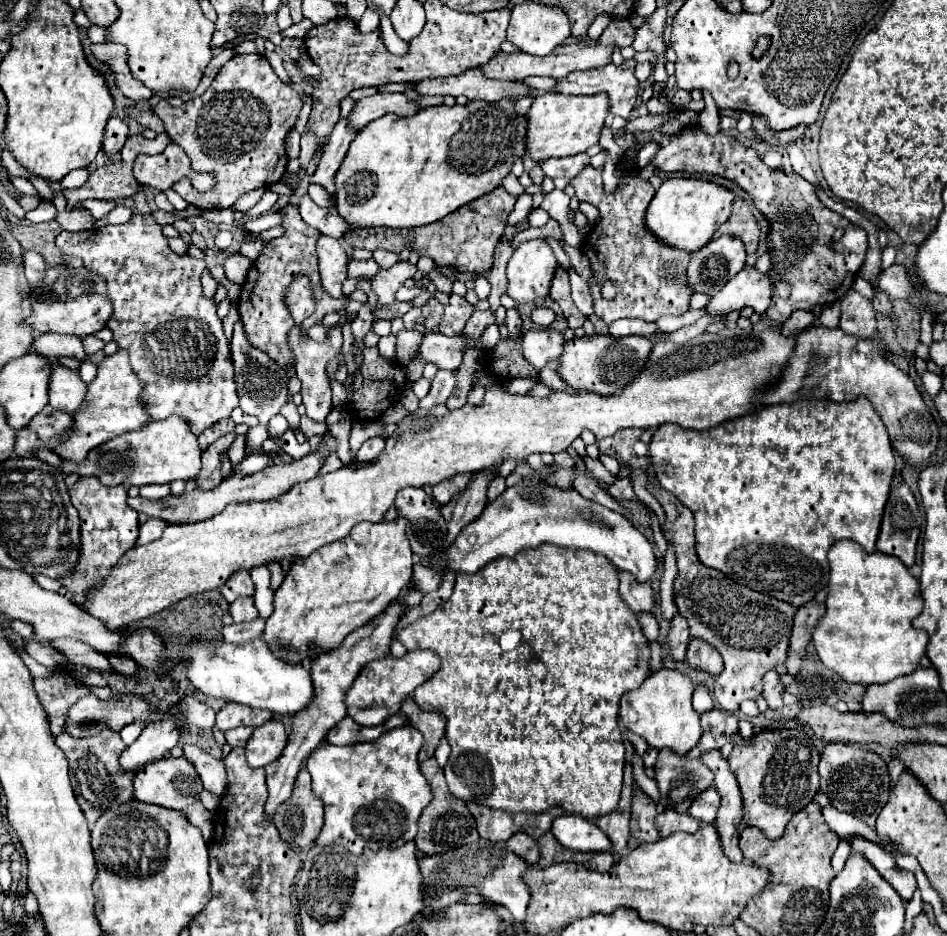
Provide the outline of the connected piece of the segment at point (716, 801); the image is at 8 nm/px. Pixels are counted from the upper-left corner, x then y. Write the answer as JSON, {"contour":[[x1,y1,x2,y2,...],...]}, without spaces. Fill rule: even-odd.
{"contour":[[714,787,710,789,704,789,704,793,700,793,690,809,688,809,688,815,690,817,696,817,698,821,704,821,704,823,712,823,716,819,716,809,720,805,720,795,716,793]]}

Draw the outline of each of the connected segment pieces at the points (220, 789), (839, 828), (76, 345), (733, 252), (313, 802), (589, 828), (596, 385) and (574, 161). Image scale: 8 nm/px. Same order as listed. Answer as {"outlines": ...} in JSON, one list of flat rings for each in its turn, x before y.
{"outlines":[[[184,745,184,755,196,767,196,773,200,775,200,779,204,783,204,789,220,797,226,789,224,763,220,759,214,759,212,755,204,753,196,745]],[[832,805,822,807,822,815,824,815,828,827,830,827,838,837,844,837,844,839,846,839,846,837,852,837,852,833,860,833,862,837,868,837,868,839,874,841,874,843,884,841,882,837,878,837,876,831,868,829,862,821,856,821,856,817,852,817,850,813,842,813,842,811,834,809]],[[56,333,36,335,32,341,32,351,46,357,46,359,60,359,60,357,74,357,84,361,84,347,80,337,64,337]],[[730,235,712,239,704,249,692,253,686,269,688,287,694,293,714,295,720,291,736,273,744,269,746,251,744,243]],[[304,767,298,771,292,797,276,809,272,821,282,841,294,849,310,847,320,835,324,825,324,805,320,805,320,799,312,793,310,777]],[[562,815,554,819,552,833,564,847,574,851,604,853,612,849,608,835,602,833,596,823,590,823,578,815]],[[592,335,578,337,564,343,564,351,558,357,556,373,562,381,572,389,592,389,594,393,612,393,612,389,620,389,640,373,648,353,652,351,652,343,644,337,628,335,628,337,612,337,612,335]],[[586,153,580,155,572,155,572,157,564,157,564,159,552,159,552,161,544,161,544,165,540,165,546,173,546,177,550,177,556,185,556,189,564,189,584,167,590,165,590,157]]]}

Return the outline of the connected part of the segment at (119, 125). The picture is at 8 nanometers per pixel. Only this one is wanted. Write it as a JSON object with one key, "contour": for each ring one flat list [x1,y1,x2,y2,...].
{"contour":[[110,117,108,123,106,123,104,141,102,141,104,157,106,159,114,157,122,149,122,145,124,145,126,139,128,139,128,125,122,119,118,119,118,117]]}

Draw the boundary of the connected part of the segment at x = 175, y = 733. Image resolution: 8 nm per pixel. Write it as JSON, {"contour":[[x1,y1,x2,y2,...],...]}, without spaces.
{"contour":[[172,721,148,725,142,731,142,735,122,751,118,759,122,771,134,773,142,765,166,757,172,751,172,747,178,745,178,739,180,731,176,729,176,725,172,725]]}

